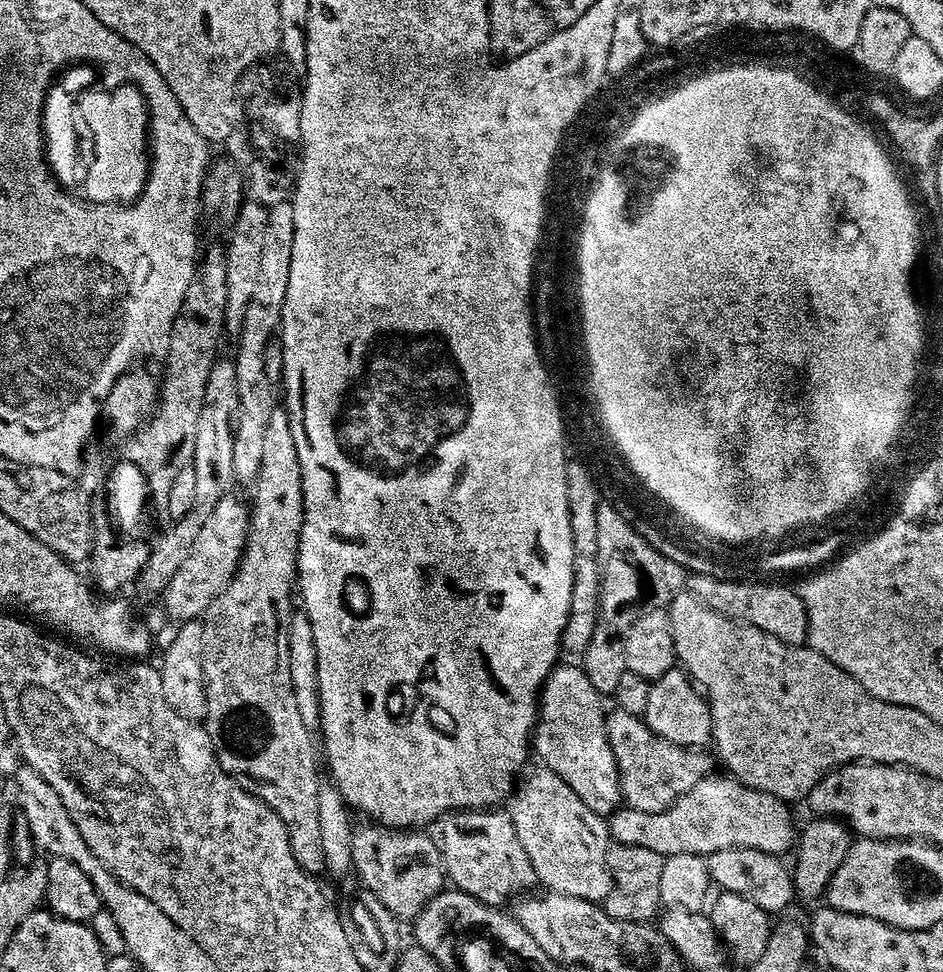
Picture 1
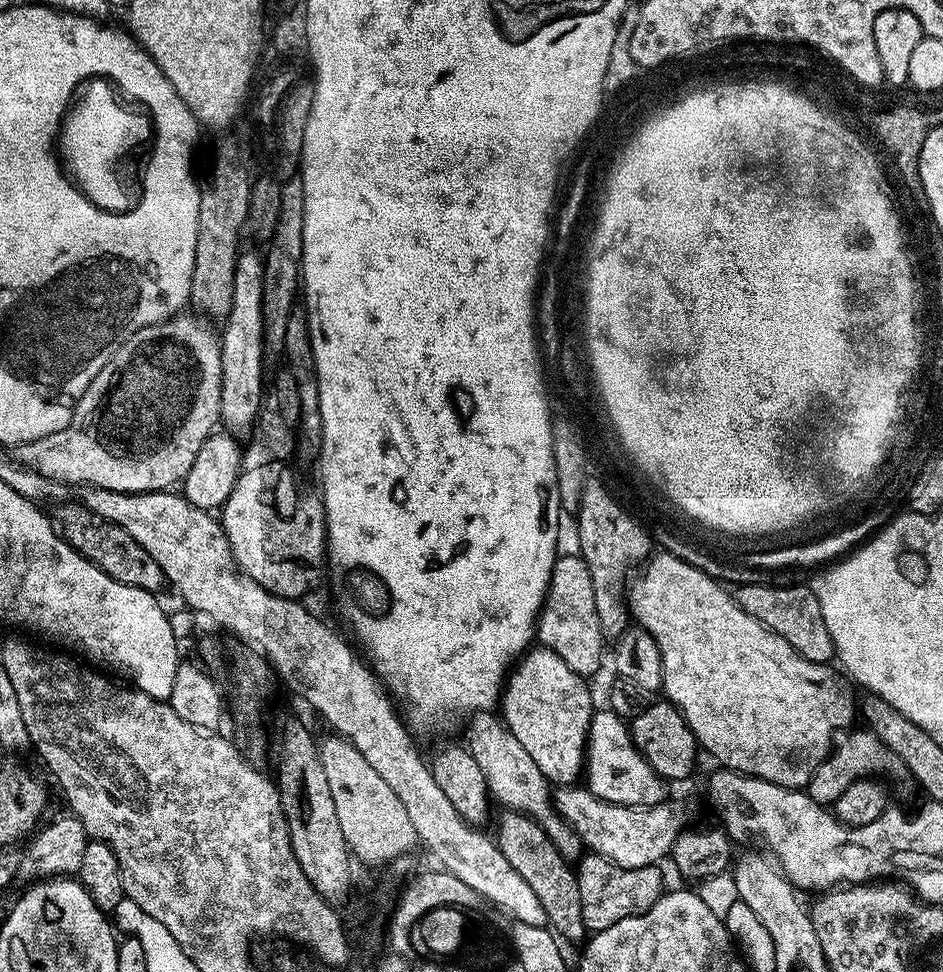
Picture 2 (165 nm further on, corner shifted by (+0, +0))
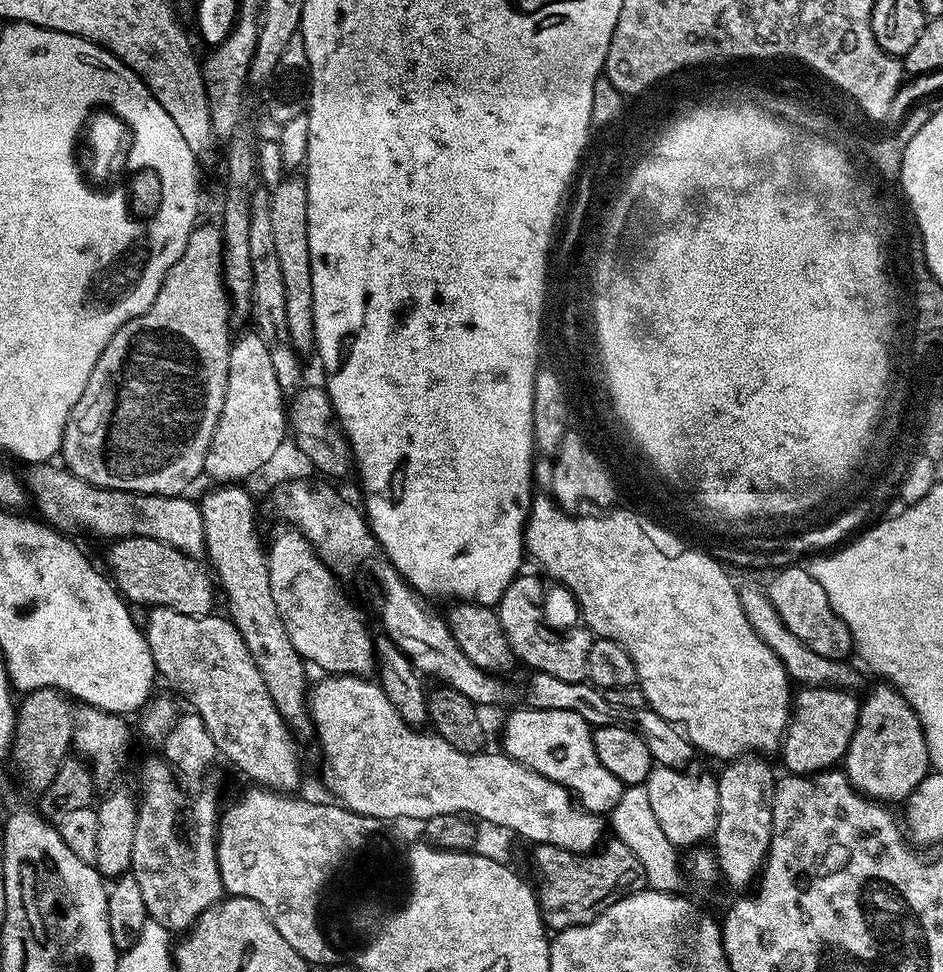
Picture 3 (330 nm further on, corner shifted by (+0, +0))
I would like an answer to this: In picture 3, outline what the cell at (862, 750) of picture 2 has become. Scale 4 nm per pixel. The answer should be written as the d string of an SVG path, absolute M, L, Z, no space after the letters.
M807 686L801 687L799 691L795 693L792 701L792 716L788 719L788 728L784 731L784 739L778 749L778 756L784 759L784 764L789 773L793 776L812 776L815 772L826 772L835 769L837 765L841 763L846 754L846 750L850 746L850 738L854 738L854 730L858 726L858 718L860 717L860 700L857 699L851 691L843 688L810 688Z

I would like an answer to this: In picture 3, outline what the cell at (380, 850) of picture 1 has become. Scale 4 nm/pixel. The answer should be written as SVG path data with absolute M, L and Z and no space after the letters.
M224 482L219 486L212 486L212 489L205 494L204 497L199 497L198 503L200 505L200 513L202 514L202 526L204 527L204 546L206 551L207 561L210 563L211 571L214 573L215 579L218 581L219 587L222 589L222 596L228 599L228 609L226 609L227 615L230 617L232 624L236 628L238 634L242 636L242 640L245 643L247 650L250 652L250 656L253 659L254 664L258 670L261 671L262 678L265 679L266 689L270 692L274 706L277 707L279 714L288 724L288 729L292 733L293 737L297 741L302 740L311 741L314 736L314 729L312 727L312 714L308 711L308 697L310 695L310 679L304 673L306 669L306 661L303 656L298 654L298 650L294 650L294 642L290 642L290 634L286 634L286 626L282 626L282 618L278 618L278 606L274 606L274 594L270 594L270 574L268 573L268 553L265 545L260 545L260 532L256 529L256 504L252 501L250 493L236 482Z

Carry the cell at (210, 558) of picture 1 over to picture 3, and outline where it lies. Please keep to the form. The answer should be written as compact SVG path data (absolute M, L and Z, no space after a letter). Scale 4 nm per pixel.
M292 480L284 484L272 500L276 508L290 520L300 533L312 543L320 561L335 574L337 578L352 576L364 563L364 559L371 552L377 551L378 545L375 536L361 509L347 504L332 488L311 488L304 480Z

